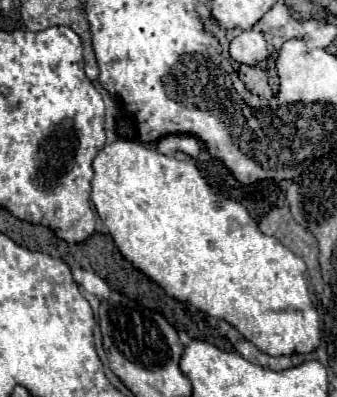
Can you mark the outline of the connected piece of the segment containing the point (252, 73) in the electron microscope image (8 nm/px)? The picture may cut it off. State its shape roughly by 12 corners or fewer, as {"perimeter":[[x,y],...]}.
{"perimeter":[[240,66],[244,86],[260,98],[272,98],[266,72],[258,66]]}

